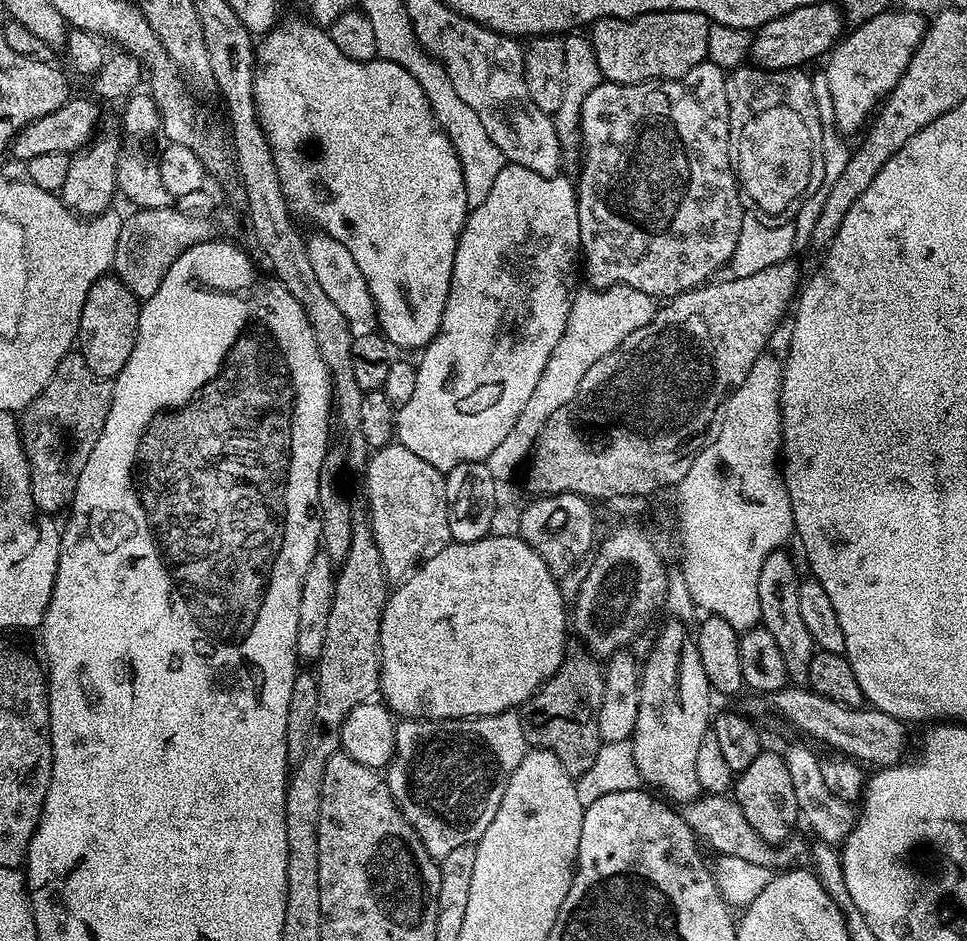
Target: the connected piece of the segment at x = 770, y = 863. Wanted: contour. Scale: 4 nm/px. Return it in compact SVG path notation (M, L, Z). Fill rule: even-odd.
M706 794L701 798L689 800L683 805L682 815L690 830L705 845L708 843L713 848L713 853L743 858L746 862L758 862L758 866L766 866L773 870L784 870L797 863L796 855L800 852L799 846L784 842L776 847L764 841L747 822L746 816L731 795Z

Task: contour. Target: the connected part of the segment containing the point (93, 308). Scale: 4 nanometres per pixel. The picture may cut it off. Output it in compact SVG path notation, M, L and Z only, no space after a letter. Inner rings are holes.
M115 274L103 276L90 286L86 306L82 306L78 351L94 375L114 378L122 366L126 366L126 358L130 358L130 350L134 350L141 307L141 301Z

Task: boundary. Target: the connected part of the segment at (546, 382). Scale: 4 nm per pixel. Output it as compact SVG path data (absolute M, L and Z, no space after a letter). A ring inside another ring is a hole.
M615 284L609 288L593 288L584 286L573 295L570 306L570 318L566 322L564 336L558 338L558 346L554 346L554 354L550 354L550 362L546 362L546 370L542 370L542 378L538 378L538 386L534 386L534 394L530 394L530 402L518 414L518 422L510 434L506 434L503 444L504 448L497 446L494 454L490 454L486 461L492 477L508 476L508 472L521 471L522 466L516 462L516 452L525 452L531 457L532 449L528 444L536 445L532 438L532 432L540 431L542 426L550 418L548 412L552 411L552 396L568 396L571 400L574 394L578 394L578 386L582 382L580 372L586 374L584 364L594 366L592 360L598 362L598 358L606 358L634 330L642 330L646 322L650 322L656 316L658 304L653 297L642 294L642 290L634 290L634 286ZM584 288L584 289L583 289Z

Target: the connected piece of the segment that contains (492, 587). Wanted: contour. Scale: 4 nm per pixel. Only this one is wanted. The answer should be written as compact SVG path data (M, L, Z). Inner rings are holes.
M520 539L516 544L483 544L482 541L474 542L471 546L444 546L439 549L440 556L436 556L432 560L432 564L425 563L423 565L424 572L417 571L415 573L416 580L408 578L399 586L393 587L390 592L390 602L384 608L384 627L382 629L382 700L385 705L397 717L400 718L467 718L470 716L489 716L490 714L498 714L505 710L519 709L521 703L528 699L529 695L536 691L537 687L544 683L545 679L552 676L560 669L560 661L566 655L566 647L564 643L568 640L568 632L570 636L570 612L566 607L564 609L565 597L562 595L562 588L554 579L552 571L544 565L542 558L536 555L534 549L529 548L525 540Z

